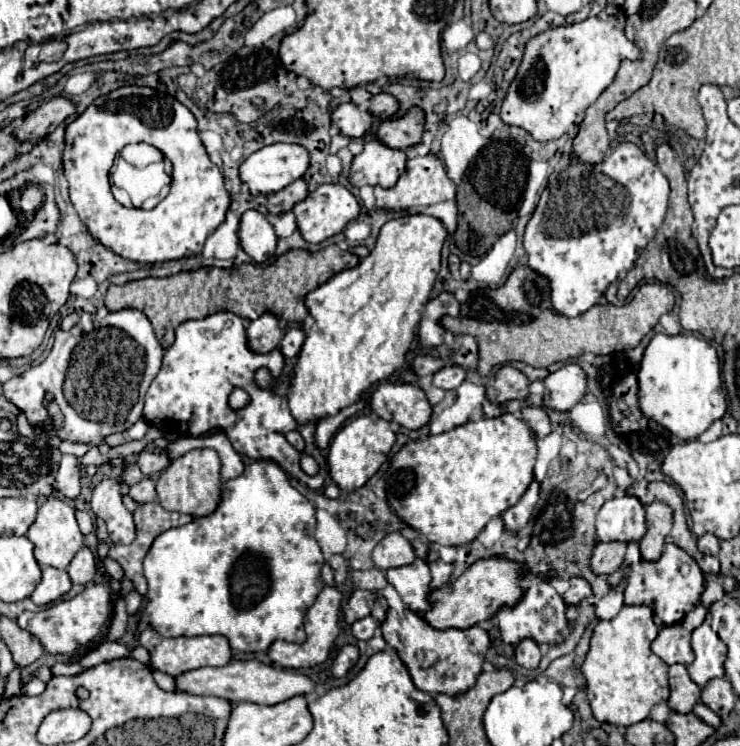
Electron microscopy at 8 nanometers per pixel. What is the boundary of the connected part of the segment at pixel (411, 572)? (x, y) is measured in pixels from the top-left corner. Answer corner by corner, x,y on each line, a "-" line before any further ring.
415,559
411,565
387,569
387,583
391,583
397,593
401,595
403,603
411,611
427,611
427,593
429,593
429,581
431,573
427,567
427,561

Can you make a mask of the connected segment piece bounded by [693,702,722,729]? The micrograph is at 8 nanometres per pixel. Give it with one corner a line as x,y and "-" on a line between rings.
701,702
694,706
693,713
715,729
719,728
722,723
721,718

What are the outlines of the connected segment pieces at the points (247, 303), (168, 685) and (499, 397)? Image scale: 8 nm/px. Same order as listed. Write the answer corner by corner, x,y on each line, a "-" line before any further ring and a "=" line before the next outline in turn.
329,245
317,253
291,249
267,267
255,267
251,263
241,263
231,269
203,267
197,271
177,273
167,279
149,277
141,281
129,281
125,285
109,285
105,307
107,311
121,311
127,307
143,311
153,323
153,331
161,347
167,349
173,345
173,333
179,325
179,315
183,323
189,319
205,319
207,315
213,315
217,311
233,311
242,318
253,321
269,311
289,323
301,323
307,317
307,293
327,283
335,273
347,267
355,267
357,263
357,255
343,251
337,245
=
153,671
153,677
155,677
155,683
165,689
165,691
171,691
175,693
177,691
177,685
175,685
175,679
171,675
165,675
165,673
159,673
159,671
=
503,365
495,375
491,393
497,403
507,403
511,399
527,399
529,379
519,369
515,369
511,365

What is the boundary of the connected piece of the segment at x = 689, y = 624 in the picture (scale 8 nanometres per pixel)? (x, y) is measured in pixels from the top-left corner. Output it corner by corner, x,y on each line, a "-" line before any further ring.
701,603
695,605
695,609
691,609
691,613
687,613
687,617
683,619
683,627
685,627
687,631
697,629
697,627
703,623
705,615
707,615
707,609
705,609

